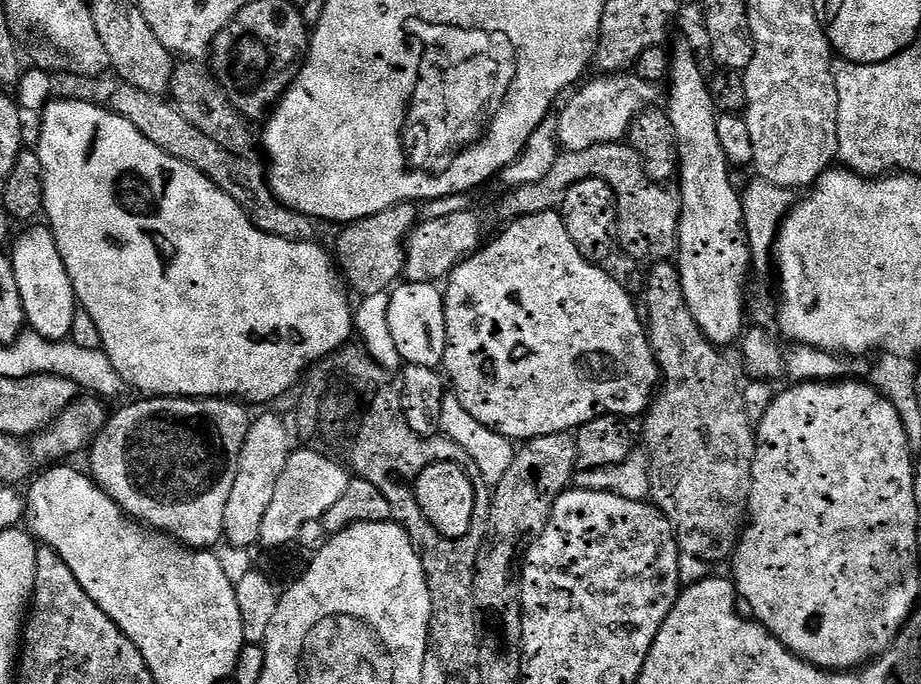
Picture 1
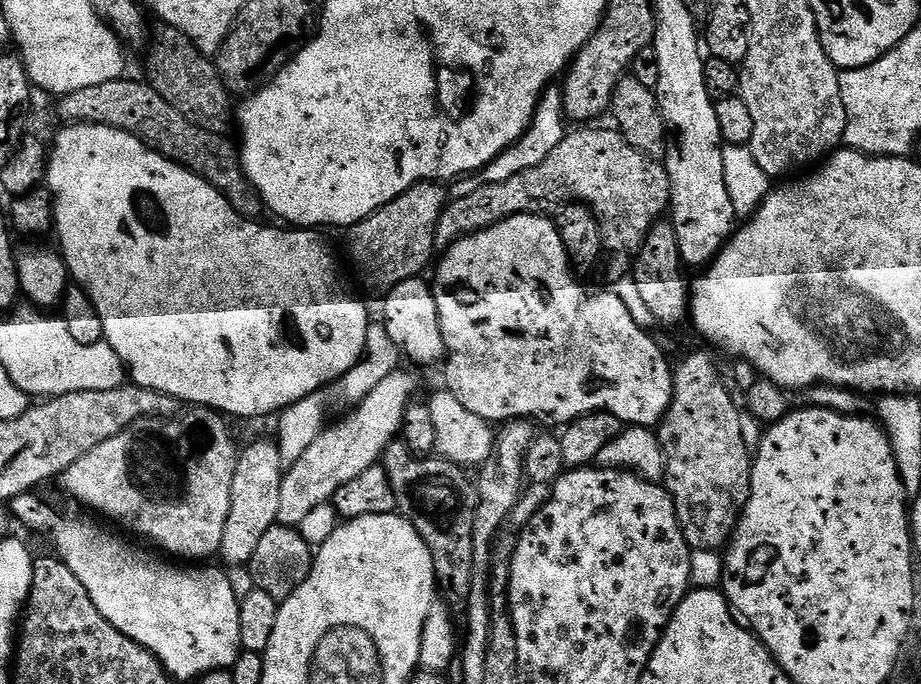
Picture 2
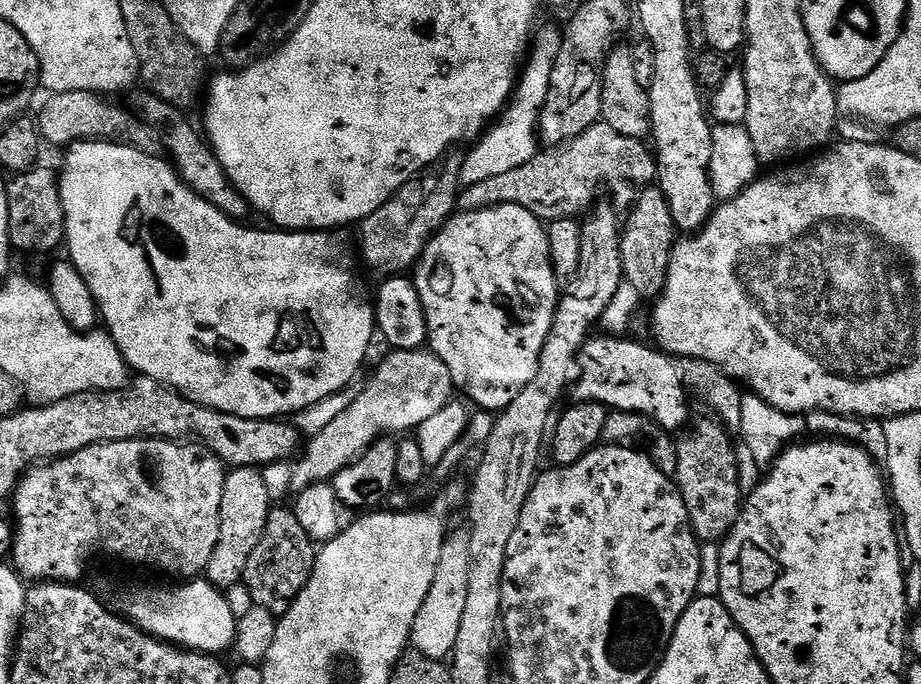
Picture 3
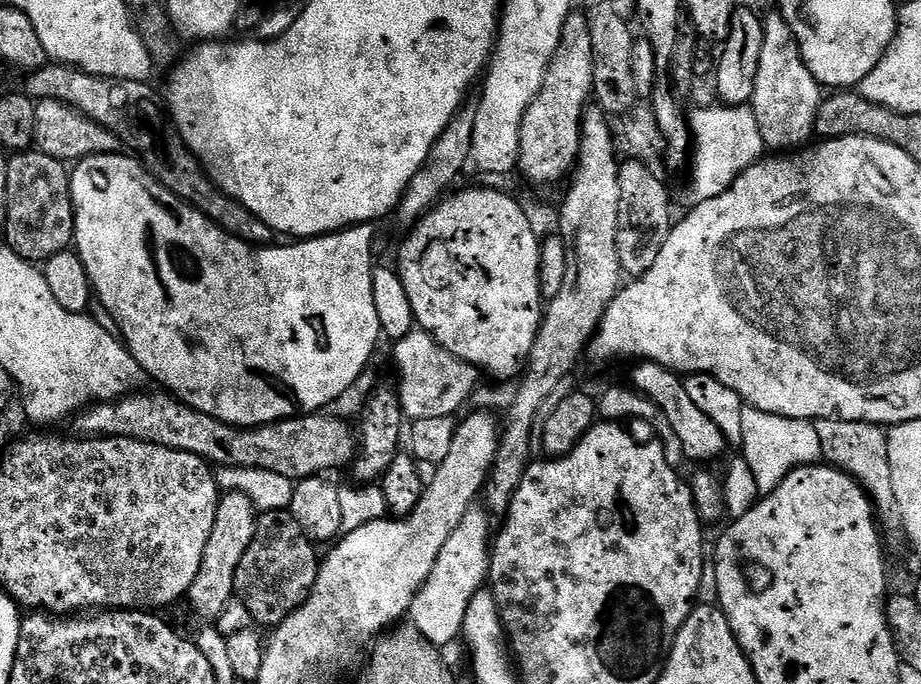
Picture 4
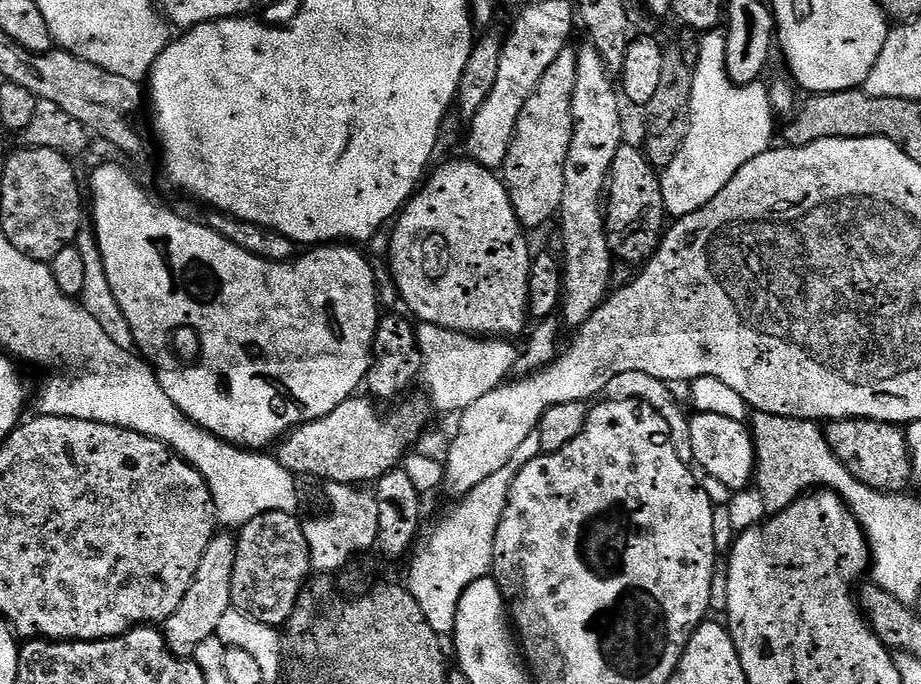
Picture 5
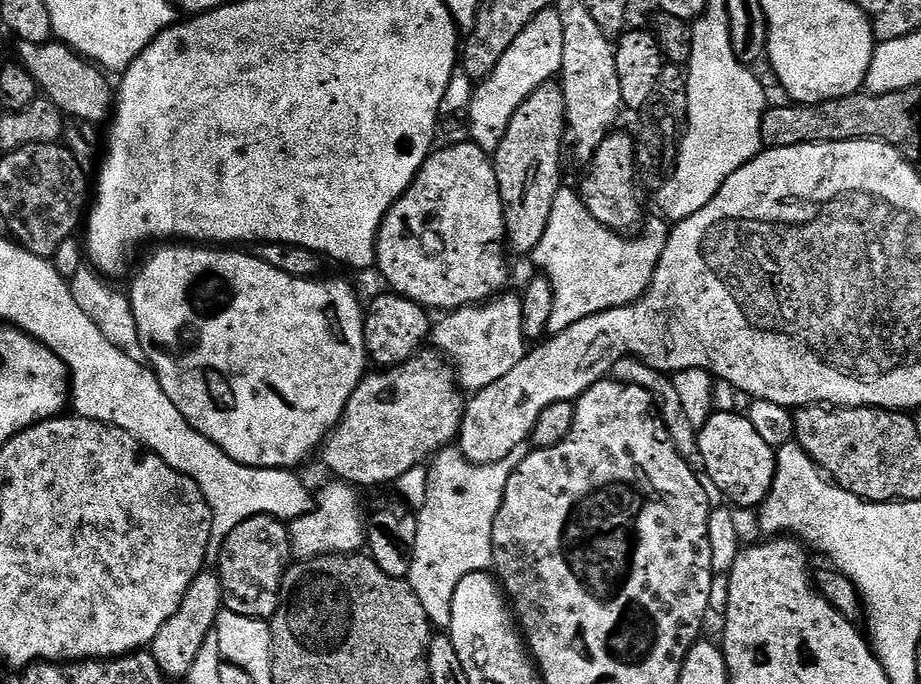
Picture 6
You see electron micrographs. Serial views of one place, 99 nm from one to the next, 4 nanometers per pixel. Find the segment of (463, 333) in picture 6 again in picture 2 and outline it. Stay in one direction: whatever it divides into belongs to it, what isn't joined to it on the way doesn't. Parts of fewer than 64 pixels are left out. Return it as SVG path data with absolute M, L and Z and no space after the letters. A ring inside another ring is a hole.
M398 370L385 378L341 424L325 427L306 454L284 472L284 481L278 498L278 521L281 524L299 526L306 514L319 504L331 501L334 493L346 482L358 478L362 470L370 470L381 463L384 451L401 435L404 427L404 412L413 403L416 380L405 370Z

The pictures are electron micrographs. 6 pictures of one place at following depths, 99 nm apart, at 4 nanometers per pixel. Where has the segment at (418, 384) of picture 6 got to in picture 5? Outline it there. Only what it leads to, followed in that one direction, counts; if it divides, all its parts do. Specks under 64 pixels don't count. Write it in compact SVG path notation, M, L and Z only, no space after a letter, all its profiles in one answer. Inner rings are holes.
M423 395L411 396L401 399L389 416L380 416L379 407L368 398L353 398L334 406L330 414L298 425L275 445L277 465L300 478L317 476L320 482L364 486L381 480L409 455L417 438L429 427L428 419L434 416L431 403Z

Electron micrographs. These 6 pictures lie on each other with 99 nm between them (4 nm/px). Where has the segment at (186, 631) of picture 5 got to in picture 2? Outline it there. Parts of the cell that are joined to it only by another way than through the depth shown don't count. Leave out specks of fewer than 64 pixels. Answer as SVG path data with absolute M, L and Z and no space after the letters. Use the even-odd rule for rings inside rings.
M256 440L236 458L234 484L230 486L230 514L226 518L226 531L222 534L219 559L225 560L228 568L242 568L254 558L254 550L262 534L278 523L278 498L284 481L280 467L280 445L268 440Z

